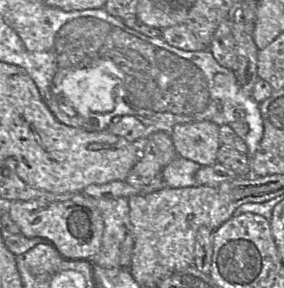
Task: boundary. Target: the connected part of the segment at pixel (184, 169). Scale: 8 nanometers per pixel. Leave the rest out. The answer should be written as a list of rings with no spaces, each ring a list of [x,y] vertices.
[[[177,157],[165,166],[161,174],[158,174],[151,183],[144,186],[140,193],[148,194],[163,188],[177,189],[203,186],[197,184],[195,179],[195,174],[201,167],[194,161]]]

